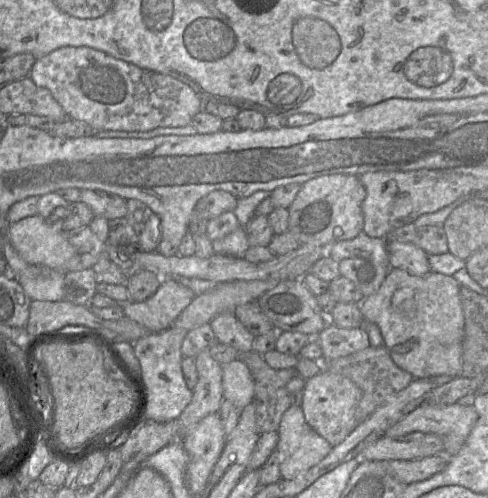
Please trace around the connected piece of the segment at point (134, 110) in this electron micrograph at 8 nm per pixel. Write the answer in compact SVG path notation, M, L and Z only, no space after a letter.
M63 46L36 59L29 77L37 86L51 92L68 118L86 122L99 131L147 131L158 127L186 126L203 109L204 103L190 86L172 76L140 68L87 46Z

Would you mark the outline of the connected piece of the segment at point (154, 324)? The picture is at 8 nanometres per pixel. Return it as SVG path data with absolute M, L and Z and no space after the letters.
M163 278L156 292L148 299L124 303L124 316L151 332L164 331L173 325L195 296L191 289L176 279Z

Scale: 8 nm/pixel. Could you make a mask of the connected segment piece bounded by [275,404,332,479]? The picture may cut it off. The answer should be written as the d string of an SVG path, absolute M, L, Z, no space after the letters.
M292 404L284 412L277 432L279 440L275 449L279 453L279 469L283 479L293 479L304 473L332 449L331 444L308 425L300 406Z

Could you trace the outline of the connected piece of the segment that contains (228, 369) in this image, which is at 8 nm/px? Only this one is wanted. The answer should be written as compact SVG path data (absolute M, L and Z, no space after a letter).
M239 357L222 365L223 398L241 410L254 398L254 380L249 368Z

